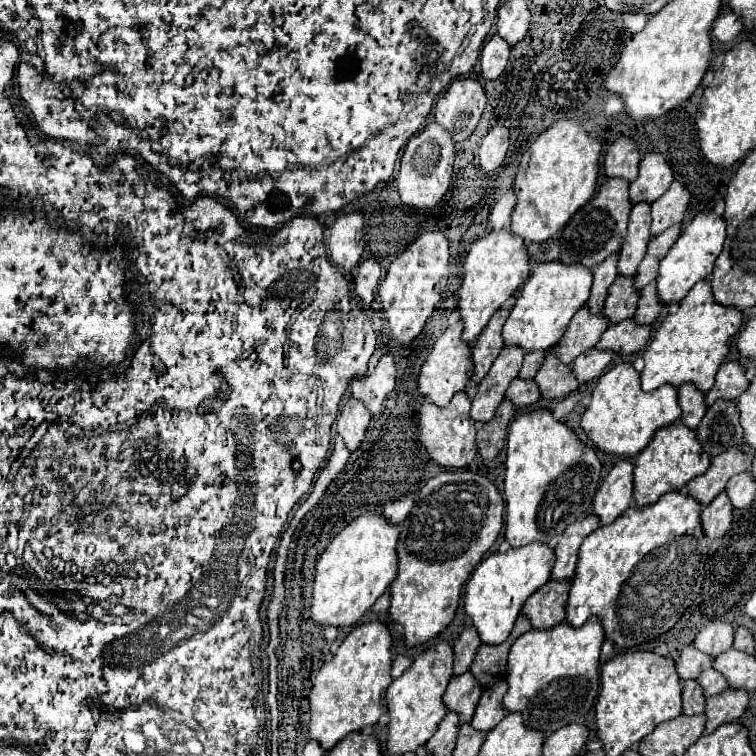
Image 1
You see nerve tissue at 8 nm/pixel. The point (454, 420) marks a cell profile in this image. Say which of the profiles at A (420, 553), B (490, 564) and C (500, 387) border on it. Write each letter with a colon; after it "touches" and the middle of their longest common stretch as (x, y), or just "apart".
A: touches (455, 467)
B: apart
C: touches (469, 412)

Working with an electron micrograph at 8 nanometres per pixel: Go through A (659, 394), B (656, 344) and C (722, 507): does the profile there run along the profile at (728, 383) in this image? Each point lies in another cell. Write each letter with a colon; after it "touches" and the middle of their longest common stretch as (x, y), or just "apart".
A: apart
B: touches (715, 376)
C: apart

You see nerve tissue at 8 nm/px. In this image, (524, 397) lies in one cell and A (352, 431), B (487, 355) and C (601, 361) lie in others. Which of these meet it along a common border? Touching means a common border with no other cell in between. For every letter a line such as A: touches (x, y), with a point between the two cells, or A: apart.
A: apart
B: apart
C: apart

